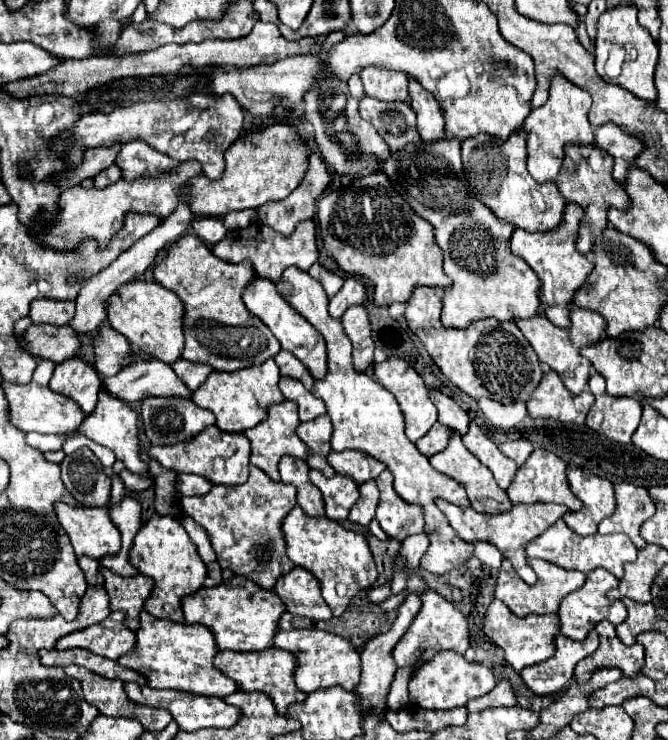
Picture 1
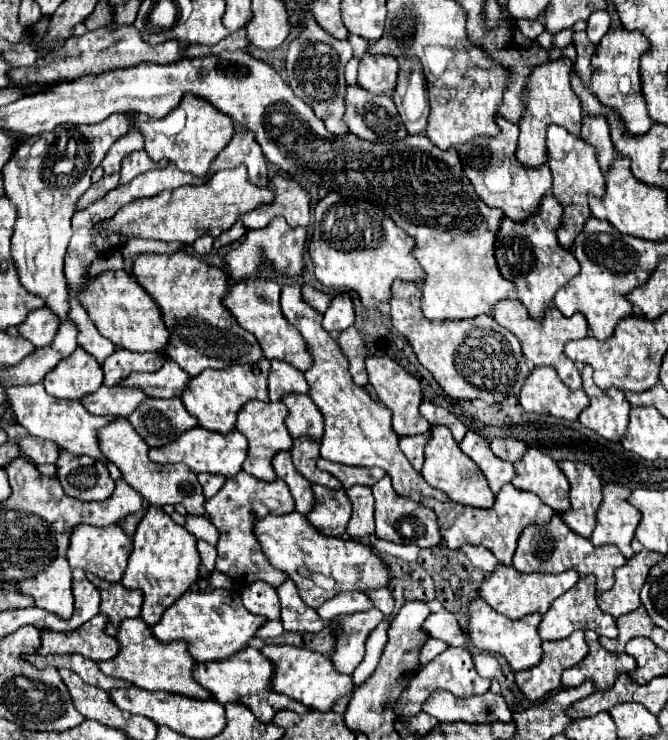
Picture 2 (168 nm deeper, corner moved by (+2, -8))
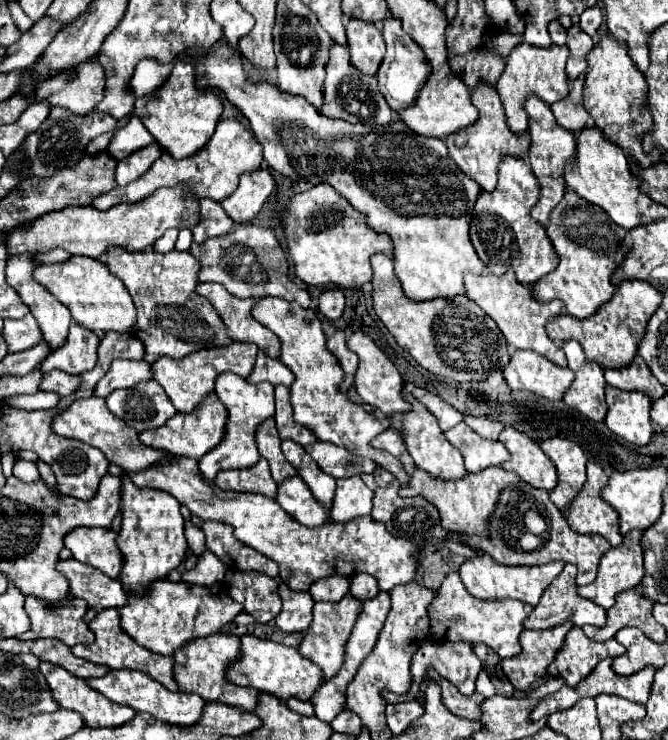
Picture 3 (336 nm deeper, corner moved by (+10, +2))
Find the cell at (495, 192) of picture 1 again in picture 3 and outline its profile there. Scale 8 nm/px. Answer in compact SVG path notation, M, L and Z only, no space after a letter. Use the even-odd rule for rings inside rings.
M475 88L471 92L471 102L477 106L479 110L479 120L459 132L453 132L451 136L447 136L445 144L449 148L449 156L457 162L457 166L473 180L477 180L477 184L481 186L481 190L485 192L493 192L497 188L497 168L501 164L501 160L505 156L513 156L513 158L525 158L529 152L529 134L523 136L515 136L511 132L511 128L505 124L505 112L503 112L503 104L495 92L495 88Z

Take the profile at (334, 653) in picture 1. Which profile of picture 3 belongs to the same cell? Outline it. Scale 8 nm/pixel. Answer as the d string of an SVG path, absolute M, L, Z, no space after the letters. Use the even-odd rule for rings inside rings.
M241 636L241 650L243 650L241 658L229 666L231 682L239 686L249 686L259 692L269 692L281 700L289 696L295 696L299 700L309 700L315 694L315 690L325 682L323 670L309 658L305 658L297 648L289 648L257 636Z

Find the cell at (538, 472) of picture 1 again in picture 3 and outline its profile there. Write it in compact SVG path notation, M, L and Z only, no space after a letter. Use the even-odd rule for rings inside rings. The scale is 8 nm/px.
M505 428L499 436L499 442L511 454L511 460L503 464L505 470L519 474L527 484L533 484L535 488L553 490L557 486L555 464L545 456L535 440L517 432L515 428Z

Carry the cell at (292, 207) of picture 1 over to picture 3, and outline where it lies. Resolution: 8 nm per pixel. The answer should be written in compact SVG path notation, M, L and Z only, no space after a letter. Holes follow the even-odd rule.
M259 168L249 176L241 176L239 188L231 196L221 200L221 206L233 222L245 224L259 214L267 196L273 194L275 190L277 182L271 176L271 172L267 168Z

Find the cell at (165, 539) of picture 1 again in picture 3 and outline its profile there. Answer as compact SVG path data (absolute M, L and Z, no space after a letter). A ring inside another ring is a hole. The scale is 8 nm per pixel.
M125 474L121 514L123 524L117 536L117 546L123 556L123 568L119 582L127 594L141 598L147 594L153 582L165 580L167 574L185 560L187 540L183 534L183 516L179 512L179 502L169 492L137 488Z

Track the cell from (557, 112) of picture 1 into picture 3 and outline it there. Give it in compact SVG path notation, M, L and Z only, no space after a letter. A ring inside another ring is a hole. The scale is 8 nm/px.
M521 42L513 48L513 52L507 56L507 66L501 74L501 80L497 82L497 94L501 96L505 116L507 116L507 126L515 134L523 134L529 130L529 116L525 112L525 100L529 96L537 96L549 106L563 100L569 94L569 78L565 72L565 62L569 56L567 46L557 46L553 44L549 50L541 50L537 46L531 46L527 42Z

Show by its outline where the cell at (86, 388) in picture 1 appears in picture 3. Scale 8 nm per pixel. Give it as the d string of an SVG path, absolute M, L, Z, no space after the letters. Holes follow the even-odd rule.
M71 324L63 346L53 350L41 362L39 370L43 376L51 370L63 370L67 374L83 374L87 370L93 370L97 364L97 346L99 338L91 330L79 324Z

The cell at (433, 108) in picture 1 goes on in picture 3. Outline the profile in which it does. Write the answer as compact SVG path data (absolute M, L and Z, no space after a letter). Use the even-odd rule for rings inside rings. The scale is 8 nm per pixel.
M395 18L385 20L383 38L385 38L385 44L387 44L387 54L385 54L385 58L379 66L379 72L377 72L379 90L385 96L391 110L399 112L401 108L409 108L415 102L417 92L423 88L423 84L425 84L425 80L431 72L431 66L429 66L425 54L421 52L421 48L401 30L399 20L395 20Z

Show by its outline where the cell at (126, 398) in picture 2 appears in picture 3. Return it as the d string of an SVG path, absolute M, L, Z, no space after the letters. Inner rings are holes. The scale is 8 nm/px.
M49 372L49 376L41 380L41 390L55 392L59 396L71 396L79 390L79 384L81 384L79 376L69 376L65 372Z

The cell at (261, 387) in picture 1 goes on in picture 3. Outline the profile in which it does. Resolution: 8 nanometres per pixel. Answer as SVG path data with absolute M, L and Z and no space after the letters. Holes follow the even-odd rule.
M233 342L225 348L209 348L201 352L193 352L193 356L185 356L185 360L157 360L153 364L153 378L157 384L163 386L167 396L171 398L173 406L177 412L189 414L193 412L211 392L215 392L215 380L223 372L233 372L237 376L249 378L255 366L255 356L257 356L257 346L255 344L245 344L245 342Z

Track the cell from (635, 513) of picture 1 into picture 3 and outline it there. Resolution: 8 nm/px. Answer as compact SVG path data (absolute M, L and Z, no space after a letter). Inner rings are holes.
M587 464L587 482L581 496L573 500L573 508L563 512L569 526L579 534L599 534L609 540L611 546L619 546L623 536L619 532L617 510L601 498L601 490L607 486L609 476L597 464Z

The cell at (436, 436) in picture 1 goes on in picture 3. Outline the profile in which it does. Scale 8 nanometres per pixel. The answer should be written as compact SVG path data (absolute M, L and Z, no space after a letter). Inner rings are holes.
M387 428L387 430L381 432L381 434L379 434L371 444L373 444L375 448L387 450L389 454L397 456L397 458L403 462L405 472L407 472L409 476L413 476L413 472L415 472L417 466L415 466L413 458L409 456L409 452L407 452L407 448L405 448L405 440L403 440L401 432L397 432L397 428Z

